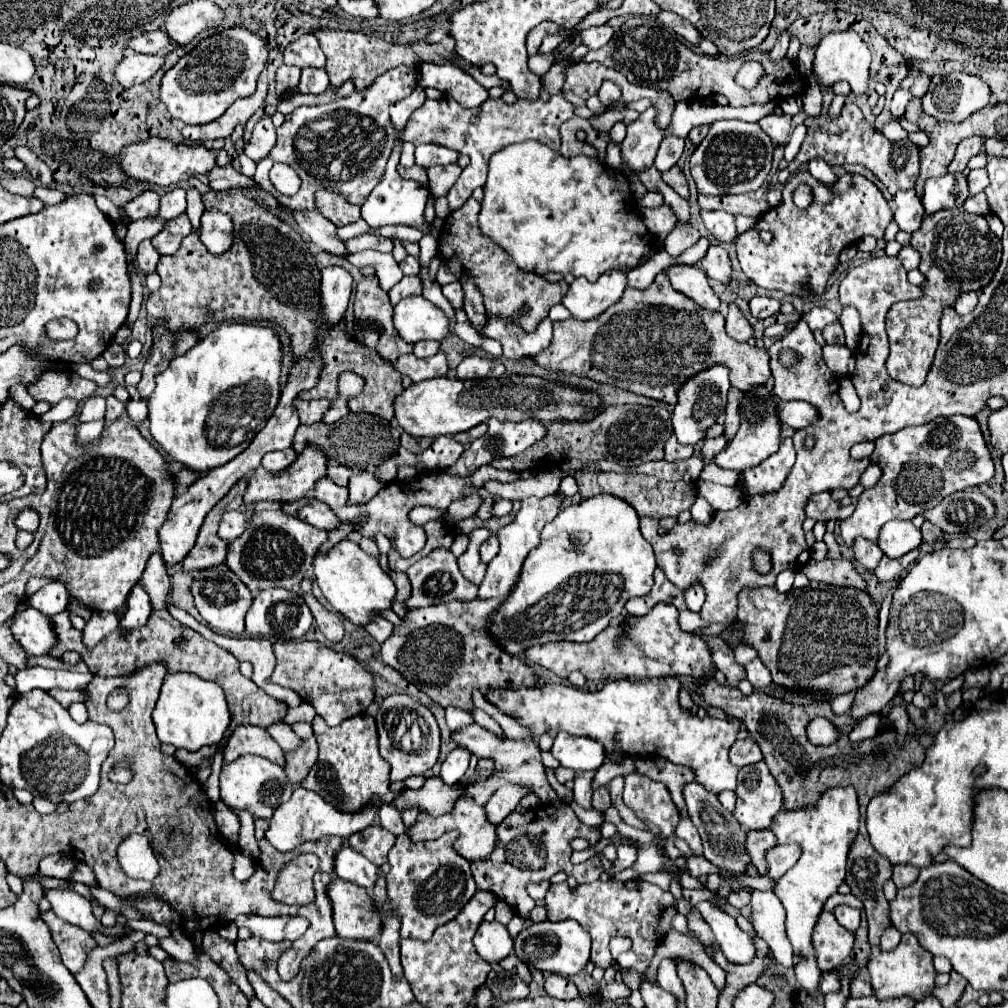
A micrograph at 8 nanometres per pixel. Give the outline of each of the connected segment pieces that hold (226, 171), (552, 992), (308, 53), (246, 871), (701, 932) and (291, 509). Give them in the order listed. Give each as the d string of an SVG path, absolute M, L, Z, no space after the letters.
M225 166L225 168L213 168L209 172L209 180L211 180L211 188L215 192L223 192L223 190L255 190L259 188L257 182L253 178L247 178L239 172L235 172L231 166Z
M551 974L547 976L545 980L545 992L553 998L561 998L561 1000L573 1000L579 996L579 990L577 986L565 978L565 976L559 976L559 974Z
M305 34L299 40L291 42L285 48L285 64L299 66L299 68L323 68L325 66L325 54L321 52L321 46L317 44L317 36Z
M229 842L229 846L233 846L233 848L237 850L237 854L235 854L235 868L233 868L235 878L237 878L239 882L249 880L249 878L253 876L253 872L255 872L253 862L251 862L247 856L243 856L243 854L239 852L239 848L237 848L237 844L235 844L235 842Z
M693 908L693 914L689 916L689 928L699 936L699 940L703 942L703 944L709 944L709 940L715 944L715 938L713 938L713 934L711 934L711 928L701 920L701 914L697 912L697 908Z
M301 498L295 502L281 502L281 510L289 516L295 516L295 518L299 518L315 528L327 530L327 532L333 530L339 522L335 512L325 502L319 502L313 498Z

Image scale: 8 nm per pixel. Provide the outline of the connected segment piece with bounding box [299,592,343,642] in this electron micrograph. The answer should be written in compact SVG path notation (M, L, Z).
M299 592L299 596L305 600L309 610L313 612L313 618L315 618L319 630L325 634L325 638L331 640L331 642L339 642L343 638L343 622L341 622L341 618L335 612L323 608L313 594Z

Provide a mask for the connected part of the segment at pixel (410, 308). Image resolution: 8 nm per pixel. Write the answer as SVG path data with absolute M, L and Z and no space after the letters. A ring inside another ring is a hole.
M409 296L393 308L393 324L405 342L443 340L447 336L447 316L423 296Z

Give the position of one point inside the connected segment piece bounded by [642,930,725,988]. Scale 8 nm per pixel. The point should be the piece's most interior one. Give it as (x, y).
(674, 945)

